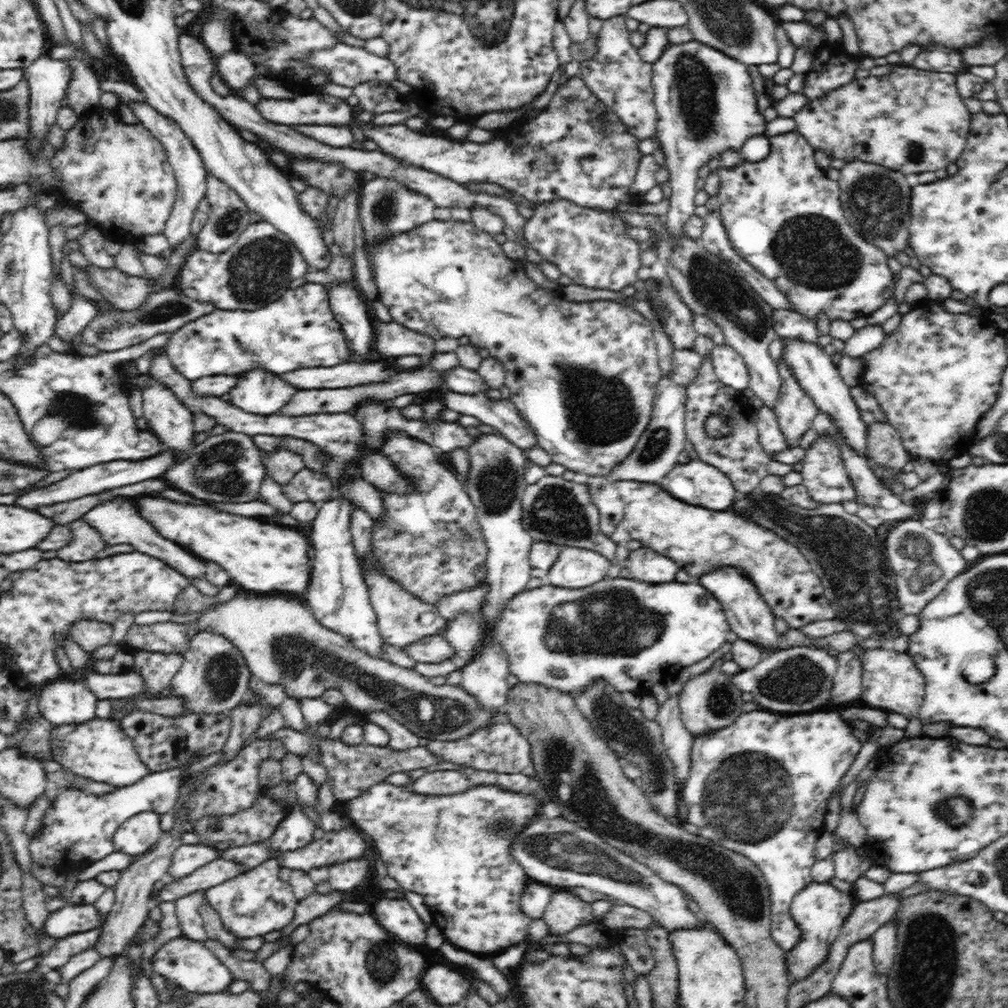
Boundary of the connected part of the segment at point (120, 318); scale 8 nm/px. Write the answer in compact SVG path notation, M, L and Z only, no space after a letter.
M176 289L156 291L148 295L146 302L134 310L123 311L112 309L107 313L100 313L82 330L83 342L95 346L102 352L114 352L146 342L156 334L174 334L184 324L216 310L216 305L203 303L188 298Z

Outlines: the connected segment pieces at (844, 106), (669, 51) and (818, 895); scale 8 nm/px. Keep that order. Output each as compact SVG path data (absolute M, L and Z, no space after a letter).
M894 68L884 76L854 80L815 99L793 117L796 132L815 149L847 163L864 160L904 174L948 168L966 149L971 116L957 88L956 74Z
M696 40L687 44L669 44L660 58L652 63L652 67L651 84L655 92L653 101L658 113L656 140L662 145L661 150L666 161L664 167L668 169L672 188L669 210L664 216L663 226L670 231L672 237L682 237L686 221L694 215L698 170L712 158L719 158L723 152L731 149L741 152L742 146L745 146L750 138L763 136L766 119L758 111L757 95L752 86L748 66L706 44Z
M814 881L807 884L791 902L790 912L798 928L802 931L800 942L788 951L787 971L788 974L795 977L795 981L804 980L810 976L814 970L824 960L842 930L845 919L850 916L854 908L856 899L852 893L842 892L827 882Z

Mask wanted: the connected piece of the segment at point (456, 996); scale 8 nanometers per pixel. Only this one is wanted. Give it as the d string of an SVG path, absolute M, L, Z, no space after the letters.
M432 966L421 978L420 986L442 1007L454 1006L470 992L470 982L446 966Z

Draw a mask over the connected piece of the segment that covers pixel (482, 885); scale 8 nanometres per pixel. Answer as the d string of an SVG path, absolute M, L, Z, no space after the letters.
M382 781L349 800L346 812L356 828L369 834L376 842L379 856L388 866L388 876L404 882L398 884L400 888L424 896L434 924L442 930L450 944L474 954L492 954L516 946L516 942L530 937L528 926L532 919L518 906L518 894L525 890L529 876L514 859L510 848L516 834L530 824L530 820L541 812L542 806L534 795L510 792L496 784L472 786L464 792L438 795L432 799L428 795L413 793L404 786Z

